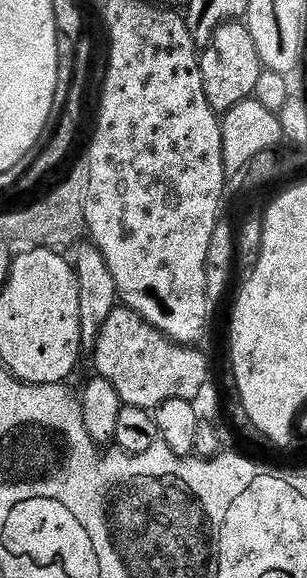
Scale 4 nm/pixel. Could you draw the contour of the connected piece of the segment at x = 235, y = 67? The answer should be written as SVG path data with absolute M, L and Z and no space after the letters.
M241 20L220 26L214 32L210 44L201 50L200 60L204 93L208 95L208 103L212 103L212 107L220 115L225 115L232 107L236 107L236 103L244 103L254 97L256 83L260 80L264 66L260 51L256 51L256 42Z

